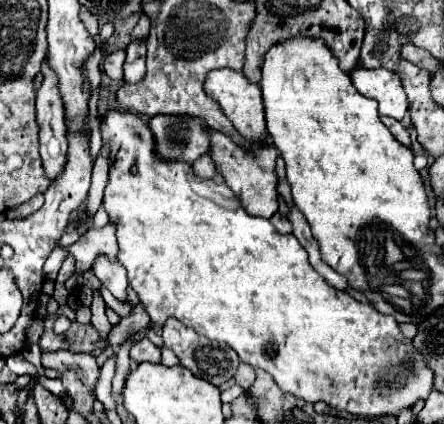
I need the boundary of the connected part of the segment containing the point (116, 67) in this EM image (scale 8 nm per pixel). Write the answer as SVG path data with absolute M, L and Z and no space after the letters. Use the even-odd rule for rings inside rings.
M118 50L118 52L112 52L104 58L102 62L102 70L108 74L108 78L120 82L122 80L122 64L124 64L124 58L126 58L126 52L124 50Z

